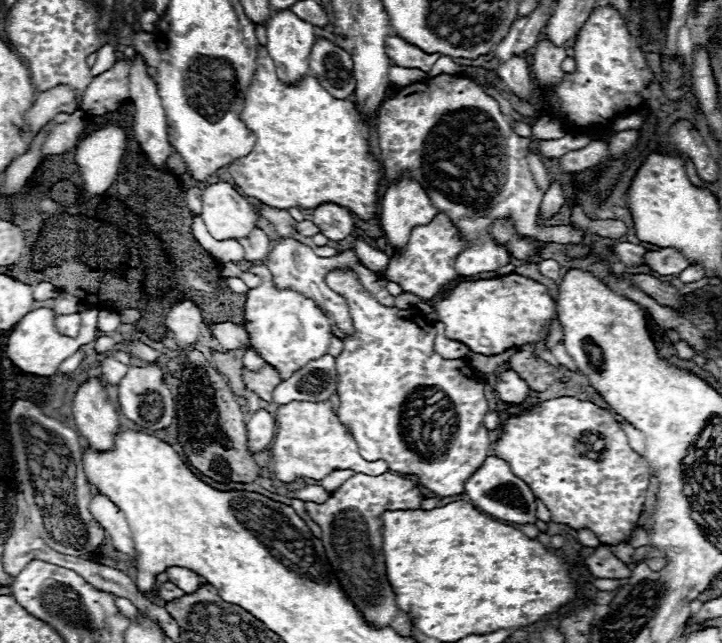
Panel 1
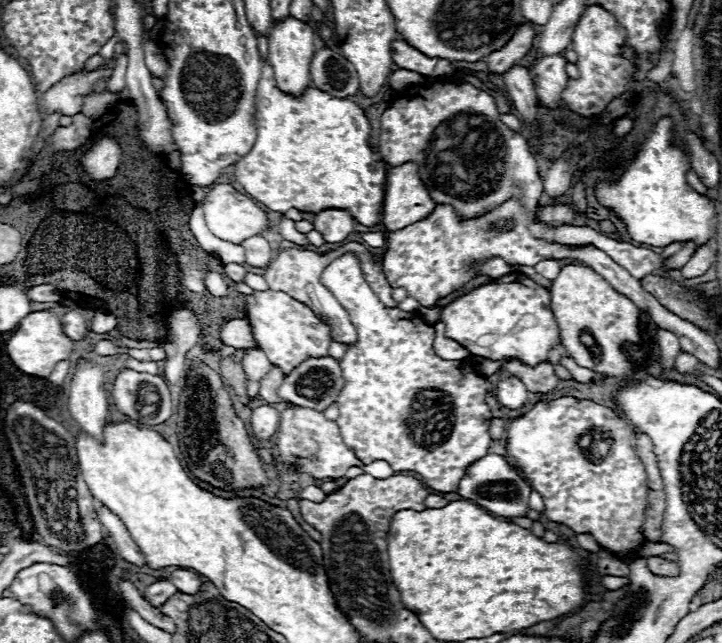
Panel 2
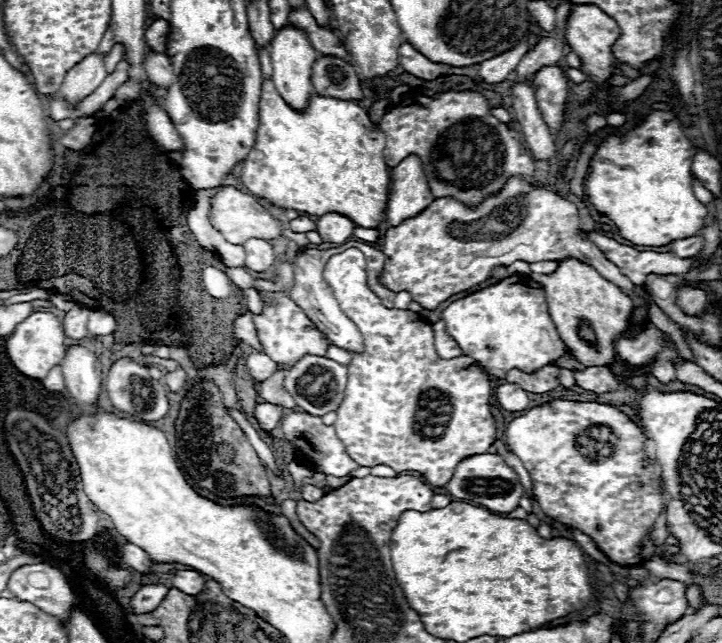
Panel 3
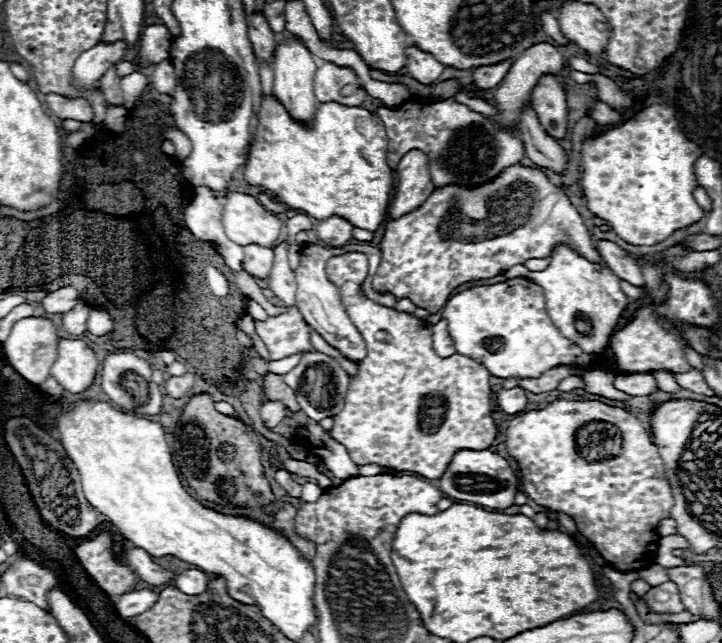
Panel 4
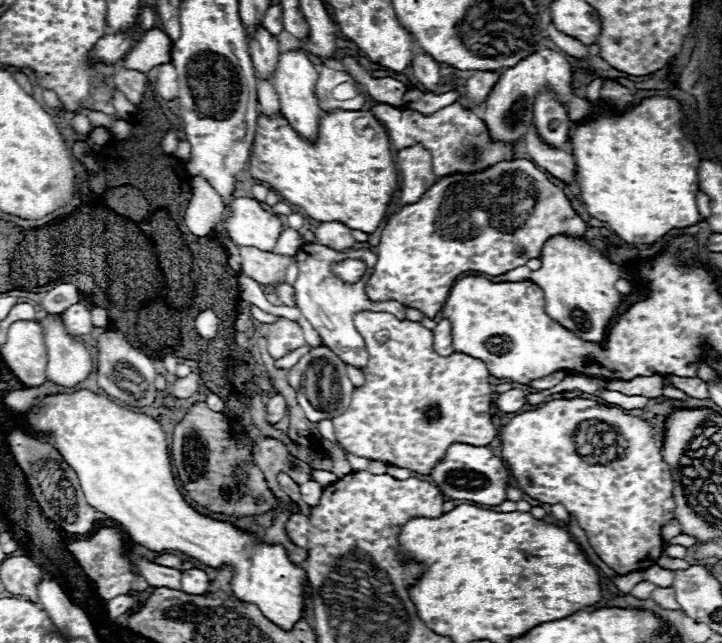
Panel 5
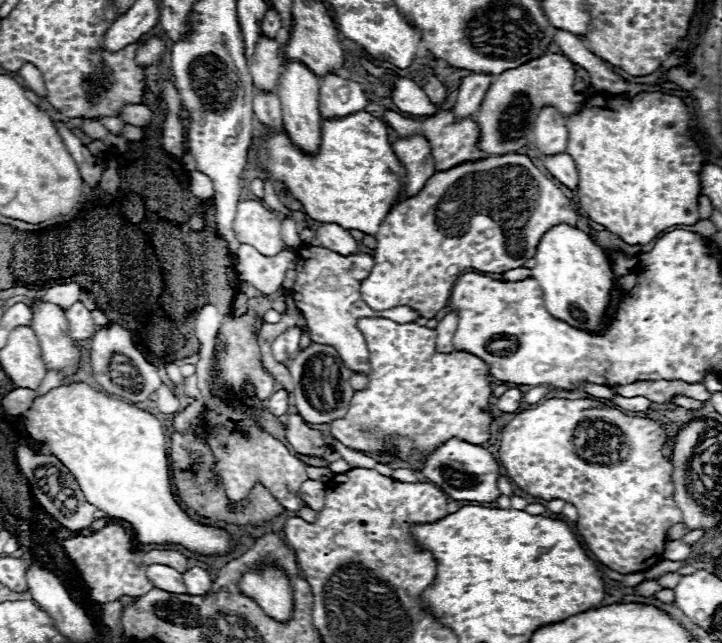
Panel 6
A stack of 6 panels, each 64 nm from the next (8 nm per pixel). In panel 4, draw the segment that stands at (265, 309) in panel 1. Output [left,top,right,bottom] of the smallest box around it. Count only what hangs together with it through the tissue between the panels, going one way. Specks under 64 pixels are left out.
[256,306,314,360]

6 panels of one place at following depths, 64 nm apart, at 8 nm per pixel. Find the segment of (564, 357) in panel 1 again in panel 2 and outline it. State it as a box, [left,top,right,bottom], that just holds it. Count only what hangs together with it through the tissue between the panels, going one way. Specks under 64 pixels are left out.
[560,356,602,382]

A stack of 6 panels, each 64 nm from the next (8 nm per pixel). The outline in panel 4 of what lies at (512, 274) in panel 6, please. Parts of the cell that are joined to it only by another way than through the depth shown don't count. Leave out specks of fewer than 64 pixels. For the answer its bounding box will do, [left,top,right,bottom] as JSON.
[496,264,530,282]

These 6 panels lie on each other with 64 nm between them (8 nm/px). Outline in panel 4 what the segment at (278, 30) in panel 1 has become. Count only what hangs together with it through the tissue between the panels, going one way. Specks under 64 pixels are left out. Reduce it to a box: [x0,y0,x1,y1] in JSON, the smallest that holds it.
[272,38,316,124]

